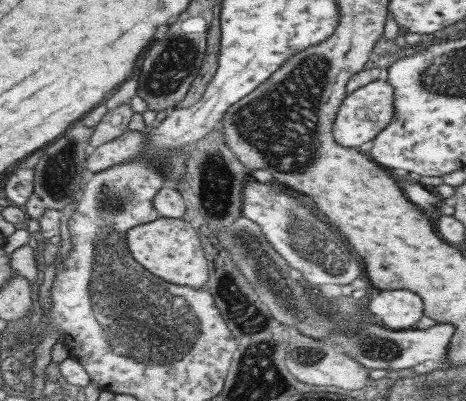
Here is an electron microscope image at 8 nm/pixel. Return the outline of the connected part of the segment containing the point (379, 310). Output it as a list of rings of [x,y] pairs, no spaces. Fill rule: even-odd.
[[[383,290],[370,300],[368,310],[392,330],[415,328],[423,315],[423,300],[410,290]]]

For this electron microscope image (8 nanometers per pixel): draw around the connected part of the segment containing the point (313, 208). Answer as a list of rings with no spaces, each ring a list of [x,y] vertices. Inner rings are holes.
[[[250,181],[245,187],[243,215],[259,223],[270,242],[289,260],[295,268],[292,270],[294,280],[305,278],[312,284],[345,285],[364,278],[366,266],[360,254],[352,250],[352,244],[344,238],[344,234],[332,228],[328,218],[324,218],[318,206],[308,202],[308,198],[302,202],[298,196],[280,192],[276,184]]]

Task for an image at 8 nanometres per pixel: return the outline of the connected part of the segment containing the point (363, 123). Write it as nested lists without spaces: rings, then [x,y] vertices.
[[[381,77],[347,96],[334,124],[335,138],[340,146],[357,149],[364,142],[374,141],[381,130],[392,121],[394,114],[396,108],[393,87]]]

